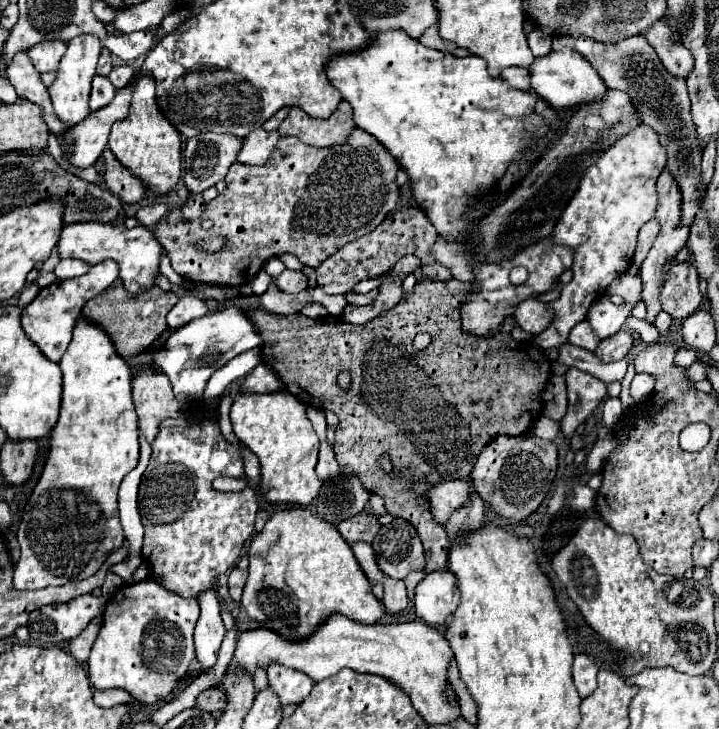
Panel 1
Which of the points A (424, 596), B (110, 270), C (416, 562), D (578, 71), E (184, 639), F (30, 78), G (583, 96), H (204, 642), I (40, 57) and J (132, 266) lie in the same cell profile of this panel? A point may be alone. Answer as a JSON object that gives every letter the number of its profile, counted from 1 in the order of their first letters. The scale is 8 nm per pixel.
{"A":1,"B":2,"C":3,"D":4,"E":5,"F":6,"G":4,"H":7,"I":8,"J":9}

